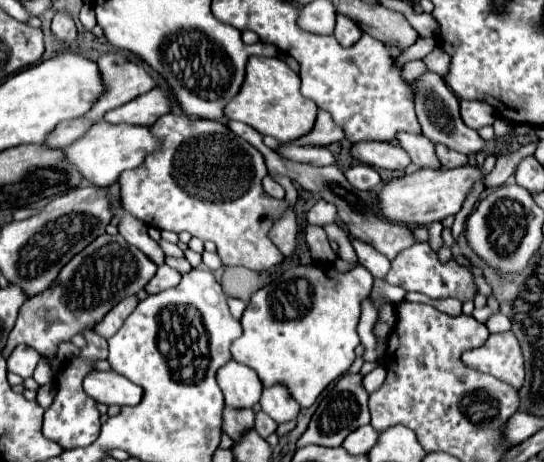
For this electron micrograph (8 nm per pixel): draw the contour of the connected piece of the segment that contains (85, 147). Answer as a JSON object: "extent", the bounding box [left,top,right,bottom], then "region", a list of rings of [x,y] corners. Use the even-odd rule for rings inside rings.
{"extent":[65,121,159,187],"region":[[[99,121],[83,137],[65,147],[65,161],[73,165],[91,185],[107,187],[115,183],[123,171],[137,167],[147,153],[157,149],[157,145],[159,141],[149,133],[149,127],[109,125],[105,121]]]}

